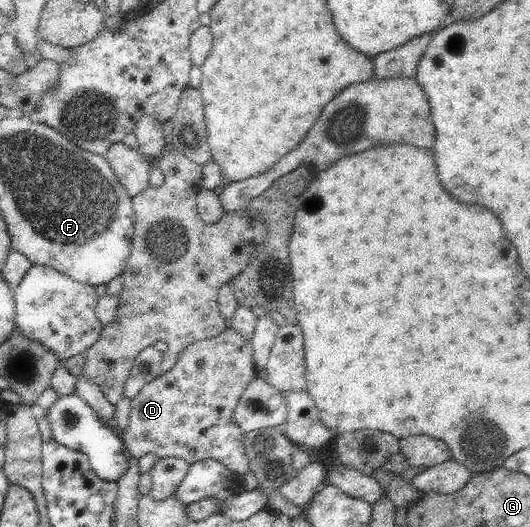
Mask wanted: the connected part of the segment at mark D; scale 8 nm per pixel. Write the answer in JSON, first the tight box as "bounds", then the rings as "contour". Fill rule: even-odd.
{"bounds":[119,327,258,477],"contour":[[[228,327],[209,339],[201,339],[185,347],[179,361],[169,371],[144,385],[131,400],[132,410],[127,429],[119,432],[125,450],[131,458],[140,458],[153,453],[158,458],[179,457],[188,464],[204,459],[216,459],[234,474],[248,477],[249,459],[245,455],[244,431],[233,421],[235,409],[247,385],[255,379],[258,371],[252,358],[251,343],[245,341],[237,330]]]}

